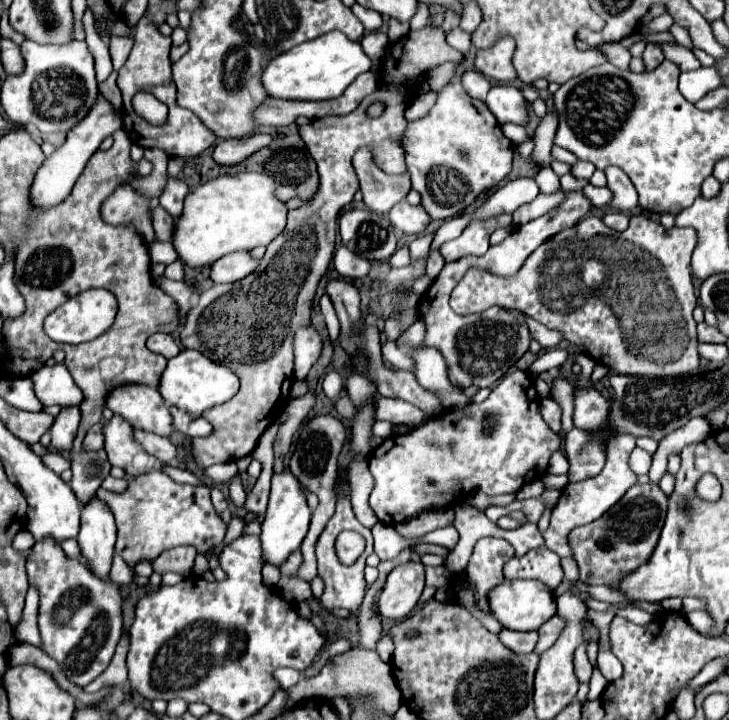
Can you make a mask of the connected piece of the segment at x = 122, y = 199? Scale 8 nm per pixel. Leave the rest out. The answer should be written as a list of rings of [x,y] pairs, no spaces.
[[[120,184],[102,204],[102,218],[106,224],[132,224],[142,236],[144,244],[150,246],[156,242],[156,234],[150,220],[150,200],[136,192],[132,184]]]

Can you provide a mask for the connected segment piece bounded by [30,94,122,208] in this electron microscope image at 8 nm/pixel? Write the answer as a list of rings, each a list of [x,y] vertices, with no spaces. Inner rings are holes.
[[[100,94],[100,100],[96,100],[96,108],[92,108],[92,112],[88,112],[88,116],[84,120],[80,120],[80,124],[76,124],[76,128],[68,130],[66,142],[60,148],[56,148],[56,152],[38,170],[34,184],[32,184],[32,192],[30,192],[32,204],[38,208],[50,208],[50,206],[60,204],[70,194],[74,182],[82,174],[88,158],[98,150],[100,142],[106,136],[112,136],[120,128],[122,128],[122,118],[116,114],[114,106]]]

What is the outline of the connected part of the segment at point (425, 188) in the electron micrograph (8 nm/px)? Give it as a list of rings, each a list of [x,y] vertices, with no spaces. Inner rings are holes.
[[[448,84],[440,94],[432,110],[420,118],[408,124],[408,130],[402,138],[404,142],[404,154],[406,154],[406,164],[408,172],[412,176],[412,188],[420,192],[422,196],[422,206],[430,214],[432,220],[446,220],[462,212],[484,188],[498,186],[512,168],[512,142],[502,134],[500,122],[492,116],[488,106],[484,102],[472,100],[462,84]],[[460,152],[466,152],[468,156],[462,158]]]

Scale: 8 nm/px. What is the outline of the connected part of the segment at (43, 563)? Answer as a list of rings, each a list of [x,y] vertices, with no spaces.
[[[50,536],[36,542],[28,560],[26,572],[30,586],[38,588],[38,630],[42,650],[54,658],[66,678],[84,688],[100,676],[110,664],[122,636],[122,596],[114,582],[102,582],[77,559],[68,558]]]

